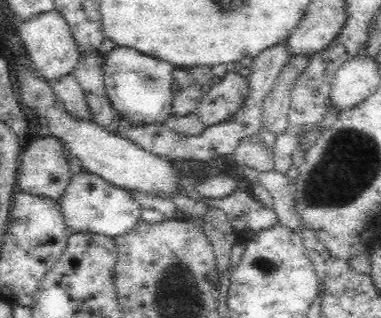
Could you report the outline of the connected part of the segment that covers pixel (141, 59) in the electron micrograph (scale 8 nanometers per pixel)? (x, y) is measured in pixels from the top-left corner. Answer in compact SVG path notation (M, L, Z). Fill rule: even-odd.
M115 48L108 52L108 55L103 59L103 64L100 69L103 73L103 81L105 89L108 93L112 108L120 109L128 119L136 123L164 121L165 116L172 112L173 104L173 77L175 66L170 62L146 57L135 50L129 48Z

